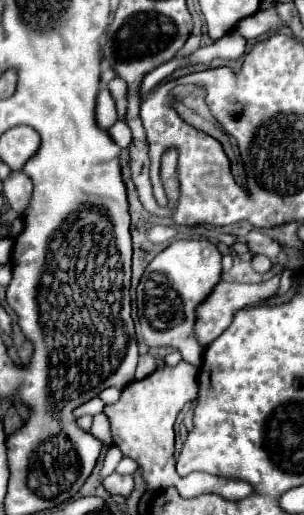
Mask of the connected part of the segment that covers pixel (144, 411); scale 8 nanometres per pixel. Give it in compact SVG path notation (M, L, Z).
M180 361L176 367L160 367L152 375L148 375L142 381L132 381L124 391L122 397L104 407L104 413L110 419L110 429L112 429L112 441L114 445L130 459L138 463L138 469L142 471L142 479L150 491L166 489L178 483L180 475L176 473L176 461L174 461L174 421L178 411L188 403L194 401L198 393L198 369L186 361Z

